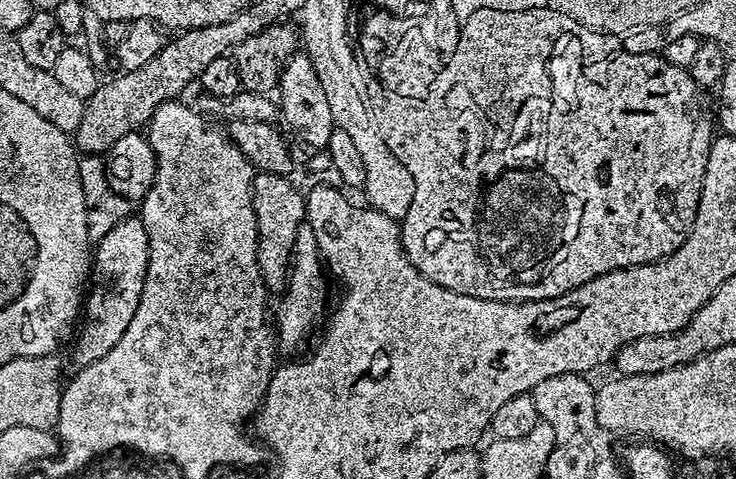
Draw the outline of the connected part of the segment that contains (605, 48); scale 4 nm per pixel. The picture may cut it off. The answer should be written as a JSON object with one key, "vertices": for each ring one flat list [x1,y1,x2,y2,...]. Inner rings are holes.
{"vertices":[[556,7,518,12,479,11,468,25,464,42,456,59,452,61,452,68,448,67,448,72,440,76,436,92,430,90,426,96,395,101,396,112,389,114,388,124,379,125,386,146,392,151,394,158,398,158,402,166,406,166,410,178,414,178,414,202,404,216,400,229,400,237,404,240,404,249,410,262,423,276,438,282,438,286,446,286,446,290,487,300,522,301,549,300,607,272,619,268,633,268,639,264,653,264,664,256,674,254,674,250,681,248,691,234,703,196,704,179,714,139,714,108,713,105,712,108,708,105,708,96,709,93,701,88,689,69,674,66,660,54,630,53,624,48,619,37,590,30,574,22,574,18,559,12],[548,82,550,96,562,98,562,112,538,110,538,94,548,88],[468,94,476,100,474,104,478,104,474,106,472,118],[502,96,506,98,506,104,514,104,514,100,526,98,526,138,516,138,516,144,506,142,508,150,514,148,516,154,474,154,472,142,464,150,464,132,468,132,468,120,474,126,474,118,478,116,476,110,482,108,480,104,492,104]]}

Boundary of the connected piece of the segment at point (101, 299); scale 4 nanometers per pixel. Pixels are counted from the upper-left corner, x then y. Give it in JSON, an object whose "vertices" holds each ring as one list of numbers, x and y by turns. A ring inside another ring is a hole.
{"vertices":[[139,218,120,220,105,236,99,237,98,243,100,245,94,248,95,279,91,281,91,291,82,305,82,323,75,337,76,349,72,352,76,366,94,364,106,358,106,354,110,354,110,350,122,342,122,336,129,329,134,314,138,314,138,302,142,302,150,262,150,242,146,226],[92,288,96,292,92,292]]}

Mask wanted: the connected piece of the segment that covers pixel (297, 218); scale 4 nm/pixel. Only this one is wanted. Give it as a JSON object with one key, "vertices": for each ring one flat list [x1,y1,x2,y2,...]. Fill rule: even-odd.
{"vertices":[[261,171,252,185,256,202,256,221,260,227,260,270,265,277,280,276,289,271,290,261,296,251,296,239,306,224,306,196,292,185,287,176,276,176,273,172]]}

